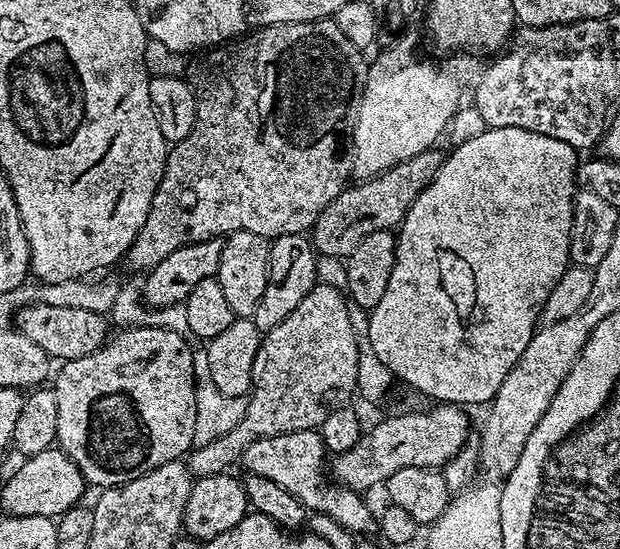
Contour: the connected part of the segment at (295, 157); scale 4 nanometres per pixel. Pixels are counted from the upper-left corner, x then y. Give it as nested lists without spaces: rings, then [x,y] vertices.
[[[331,20],[320,22],[286,22],[279,26],[262,26],[248,34],[242,34],[232,40],[226,40],[220,46],[206,49],[198,53],[197,58],[188,63],[187,81],[193,88],[197,98],[195,124],[191,132],[183,140],[172,143],[165,155],[165,171],[159,180],[159,188],[151,200],[151,208],[147,212],[147,220],[143,220],[143,228],[139,228],[139,236],[131,244],[127,255],[127,263],[133,270],[148,272],[155,268],[171,252],[179,252],[179,248],[190,246],[192,242],[206,242],[212,238],[224,239],[230,234],[246,230],[272,240],[288,234],[305,234],[312,231],[320,214],[341,192],[350,185],[353,172],[353,152],[351,139],[355,120],[359,116],[359,100],[363,100],[363,88],[367,80],[369,62],[366,55],[343,32],[339,32],[339,24]]]

